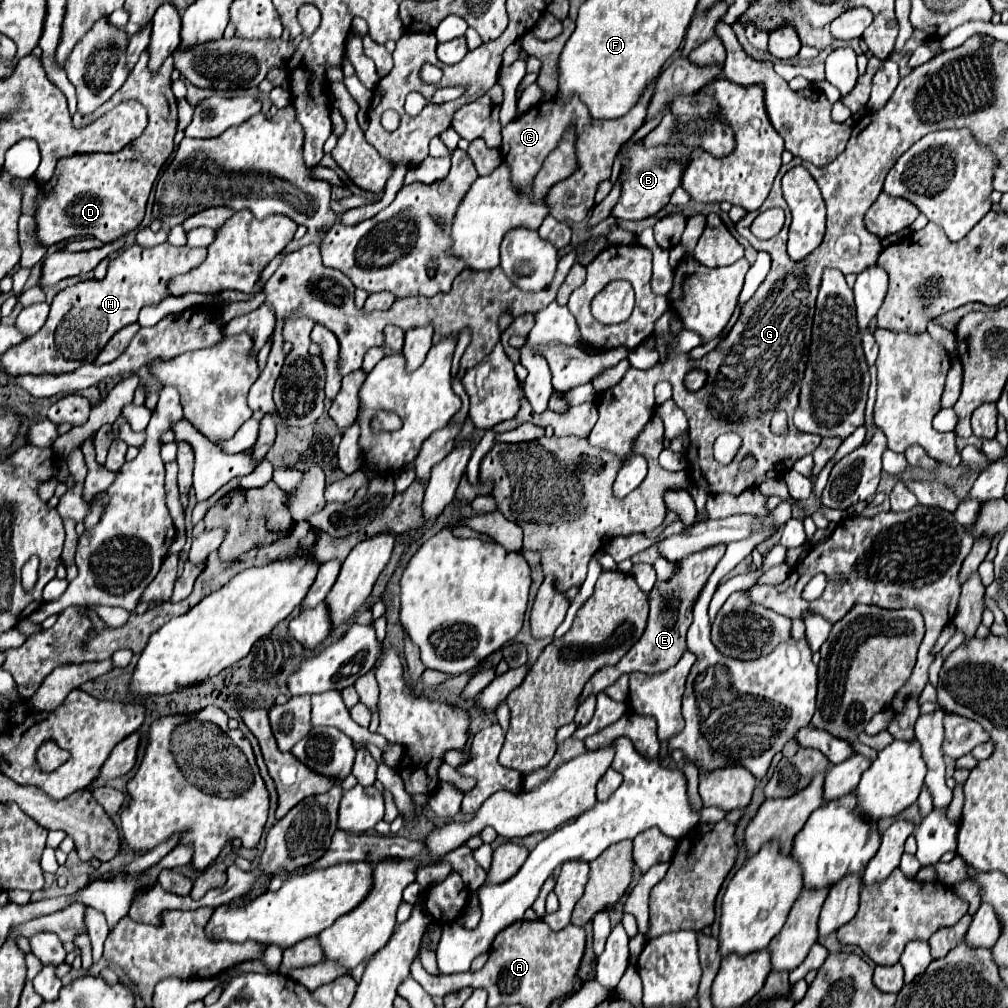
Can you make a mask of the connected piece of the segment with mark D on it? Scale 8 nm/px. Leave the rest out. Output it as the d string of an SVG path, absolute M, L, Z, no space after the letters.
M144 51L124 85L110 97L136 99L148 109L148 127L144 135L132 141L120 153L86 153L62 157L56 165L54 177L38 187L36 223L42 245L56 245L70 237L88 235L108 243L130 233L142 223L150 189L174 149L178 117L176 97L170 89L172 69L172 57L168 57L156 73L148 71L148 51Z

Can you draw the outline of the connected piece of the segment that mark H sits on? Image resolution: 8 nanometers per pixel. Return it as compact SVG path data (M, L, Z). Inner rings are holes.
M134 243L132 247L124 249L120 255L116 255L108 263L108 273L102 281L94 281L94 279L82 281L54 297L54 301L50 305L50 315L48 315L48 321L44 323L44 327L30 339L26 339L24 343L16 345L14 349L10 349L2 355L2 365L6 369L6 373L10 373L12 377L42 375L42 373L72 373L74 369L78 369L84 363L92 363L96 359L96 355L100 353L100 347L104 347L104 343L108 343L108 339L116 331L138 321L138 313L142 307L156 305L164 297L168 297L168 279L172 275L184 275L190 269L198 267L204 259L206 259L206 249L174 247L170 243L142 247L142 245Z

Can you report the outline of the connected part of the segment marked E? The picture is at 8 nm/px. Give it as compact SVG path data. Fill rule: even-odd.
M722 543L716 545L716 547L708 547L704 551L692 553L692 555L678 561L678 569L674 571L674 575L668 581L658 581L654 585L654 589L648 593L650 615L648 615L648 625L644 629L644 635L620 659L620 663L616 663L614 667L604 667L604 669L596 671L590 677L590 681L586 683L580 699L586 699L592 693L596 695L596 693L604 691L608 685L612 685L624 673L634 673L634 671L660 673L660 671L666 671L668 667L674 667L682 659L682 655L686 653L686 631L692 625L694 603L696 603L704 583L708 581L708 577L712 575L716 563L722 559L724 553L726 553L726 545Z

